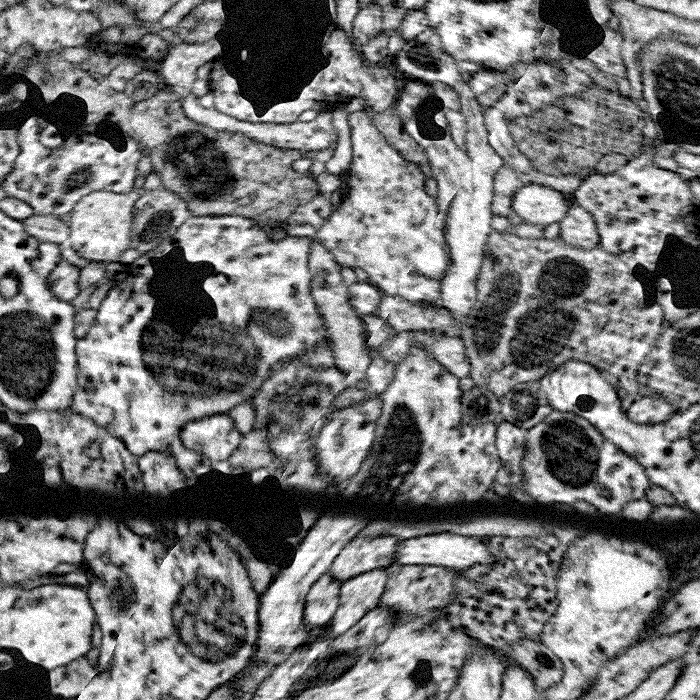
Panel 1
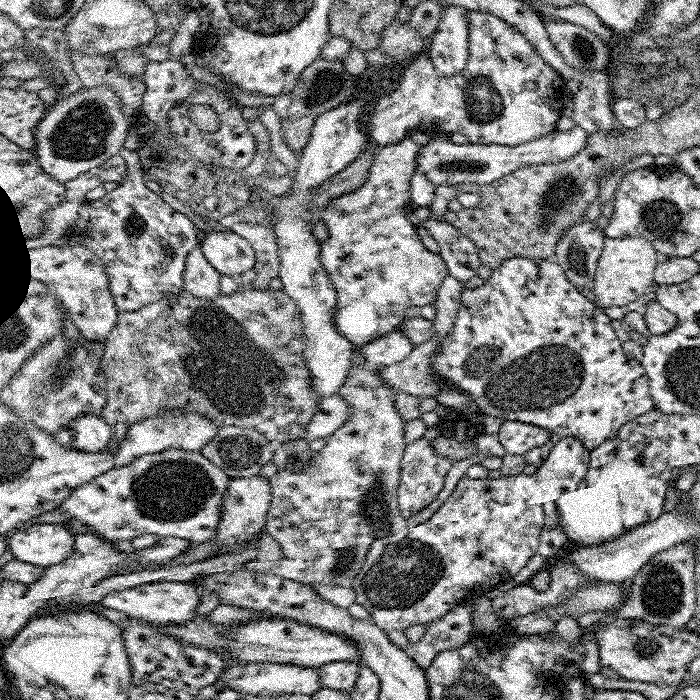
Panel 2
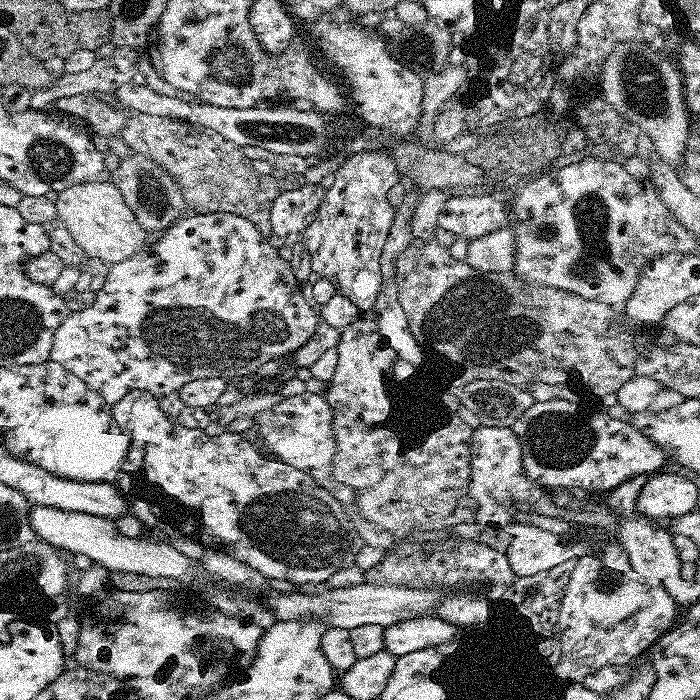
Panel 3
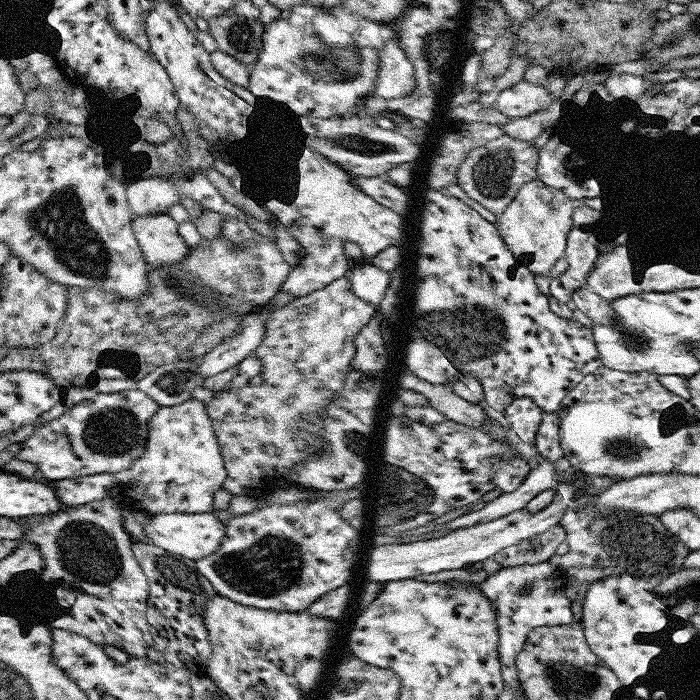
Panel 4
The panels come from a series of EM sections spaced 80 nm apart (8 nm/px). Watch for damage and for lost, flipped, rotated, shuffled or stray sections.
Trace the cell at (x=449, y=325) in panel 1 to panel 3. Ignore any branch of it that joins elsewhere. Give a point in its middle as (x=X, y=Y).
(x=324, y=338)

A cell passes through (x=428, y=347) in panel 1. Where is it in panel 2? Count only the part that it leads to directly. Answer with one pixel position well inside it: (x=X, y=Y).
(x=331, y=414)

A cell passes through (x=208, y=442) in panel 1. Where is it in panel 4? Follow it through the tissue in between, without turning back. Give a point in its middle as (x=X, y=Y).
(x=436, y=364)

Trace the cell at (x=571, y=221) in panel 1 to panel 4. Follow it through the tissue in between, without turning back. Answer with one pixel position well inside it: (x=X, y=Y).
(x=160, y=239)

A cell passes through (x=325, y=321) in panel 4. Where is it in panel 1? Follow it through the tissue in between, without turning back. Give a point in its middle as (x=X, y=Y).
(x=425, y=461)

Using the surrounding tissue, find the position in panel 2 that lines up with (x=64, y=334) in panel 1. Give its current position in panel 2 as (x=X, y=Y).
(x=654, y=361)

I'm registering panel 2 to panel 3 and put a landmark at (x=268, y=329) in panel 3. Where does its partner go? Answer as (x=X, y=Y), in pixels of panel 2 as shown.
(x=478, y=365)

